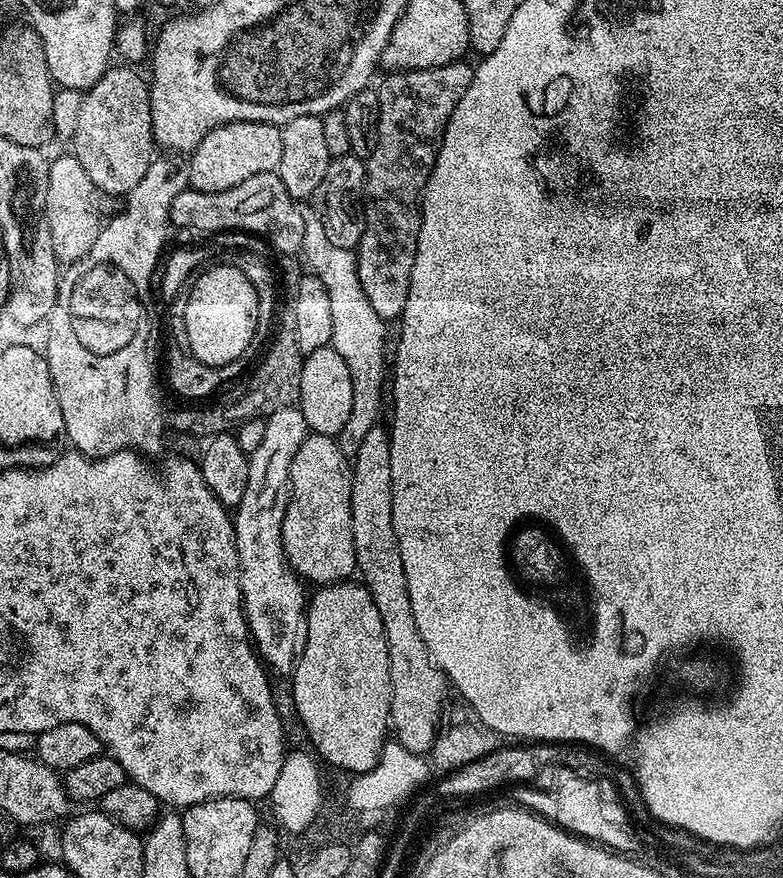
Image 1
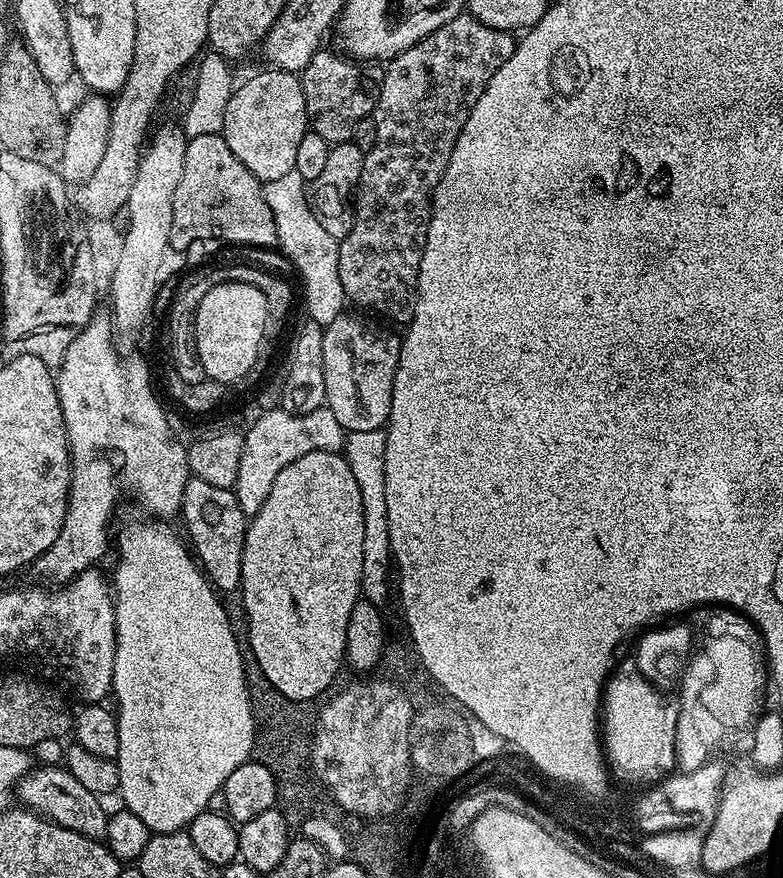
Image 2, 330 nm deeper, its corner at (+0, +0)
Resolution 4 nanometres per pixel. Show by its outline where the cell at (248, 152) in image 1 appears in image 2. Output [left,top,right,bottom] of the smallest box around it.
[222,67,310,182]

